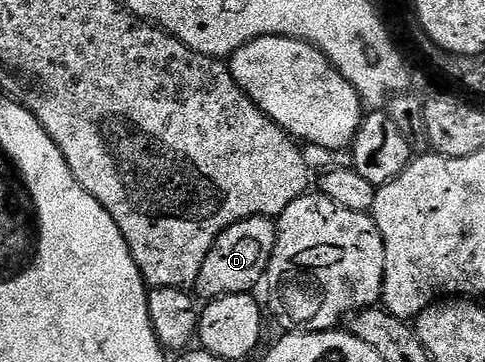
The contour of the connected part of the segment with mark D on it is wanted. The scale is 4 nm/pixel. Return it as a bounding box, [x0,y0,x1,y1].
[193,216,279,301]

